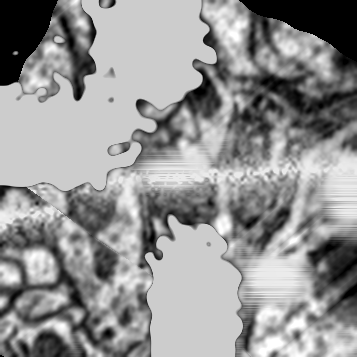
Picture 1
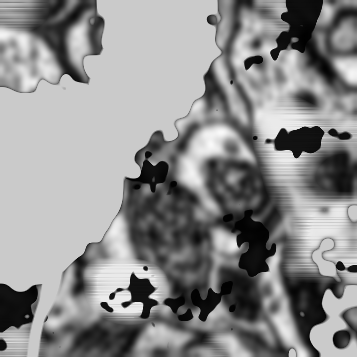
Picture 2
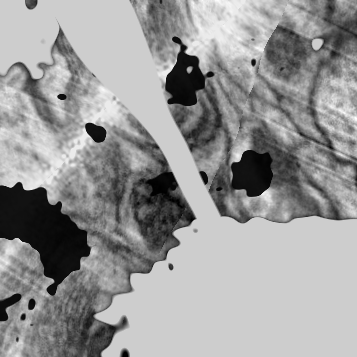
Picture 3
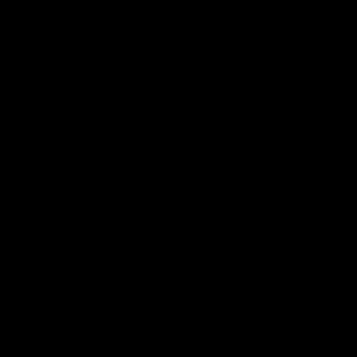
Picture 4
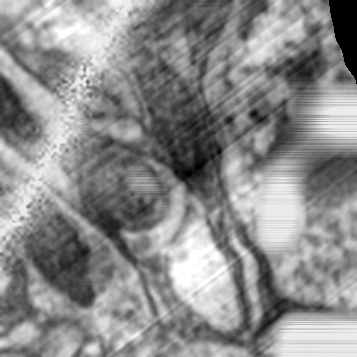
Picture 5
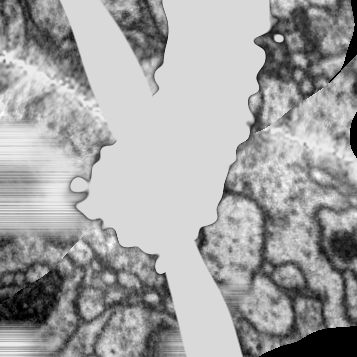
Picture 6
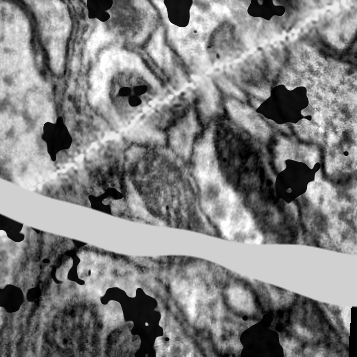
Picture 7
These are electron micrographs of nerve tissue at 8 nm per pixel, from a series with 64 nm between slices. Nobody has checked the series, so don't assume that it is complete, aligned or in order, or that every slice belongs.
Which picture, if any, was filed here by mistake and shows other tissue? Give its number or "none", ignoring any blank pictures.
6

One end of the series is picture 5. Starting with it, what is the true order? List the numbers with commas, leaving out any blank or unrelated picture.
5, 1, 2, 7, 3

